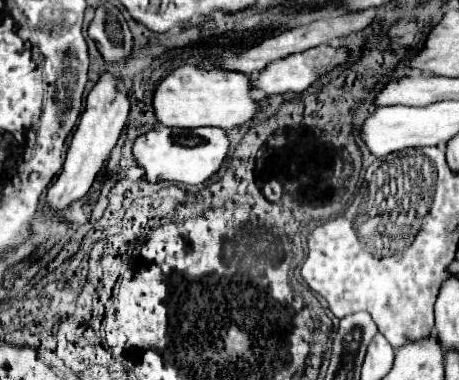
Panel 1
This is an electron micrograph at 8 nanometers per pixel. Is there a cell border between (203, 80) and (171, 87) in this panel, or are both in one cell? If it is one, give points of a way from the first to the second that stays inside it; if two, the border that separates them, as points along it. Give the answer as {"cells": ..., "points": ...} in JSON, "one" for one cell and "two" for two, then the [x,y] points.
{"cells":"one","points":[[187,86]]}

